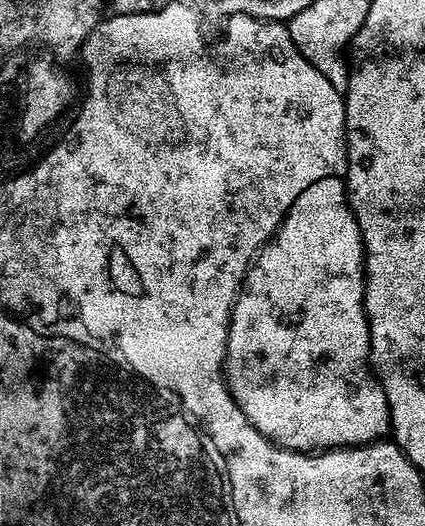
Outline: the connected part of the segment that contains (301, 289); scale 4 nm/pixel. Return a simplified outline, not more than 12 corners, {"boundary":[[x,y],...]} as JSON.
{"boundary":[[311,183],[237,291],[229,393],[280,449],[390,436],[365,248]]}

